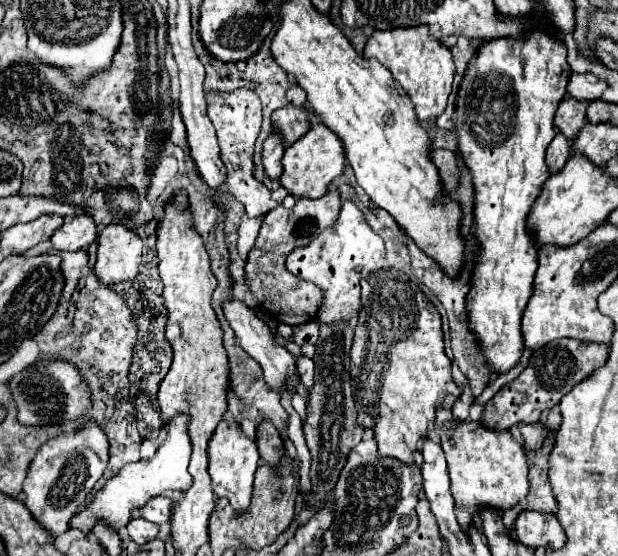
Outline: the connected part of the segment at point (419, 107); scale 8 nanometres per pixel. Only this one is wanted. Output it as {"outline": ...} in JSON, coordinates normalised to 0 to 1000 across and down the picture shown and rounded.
{"outline":[[[657,47],[657,50],[634,50],[634,54],[608,54],[592,76],[589,101],[608,104],[618,112],[647,155],[657,162],[663,180],[670,183],[673,209],[680,219],[709,212],[725,183],[735,140],[735,112],[731,94],[715,72],[699,68],[693,47]]]}

